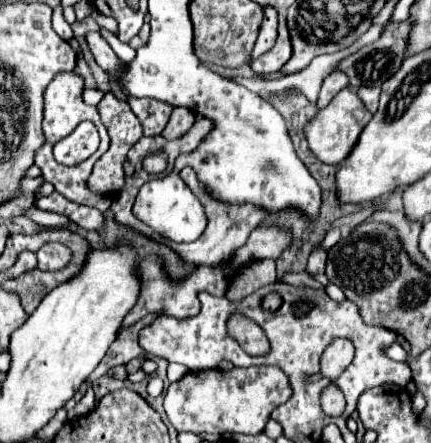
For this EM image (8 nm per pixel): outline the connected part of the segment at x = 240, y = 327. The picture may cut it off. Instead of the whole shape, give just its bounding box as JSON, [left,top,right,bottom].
[229,313,269,355]

